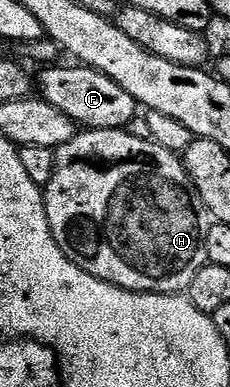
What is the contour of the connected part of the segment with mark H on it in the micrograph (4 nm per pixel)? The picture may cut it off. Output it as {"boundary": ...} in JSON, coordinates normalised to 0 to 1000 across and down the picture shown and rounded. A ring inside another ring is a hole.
{"boundary":[[[391,333],[348,336],[283,375],[235,382],[239,424],[222,432],[222,465],[187,494],[187,527],[204,568],[222,584],[222,599],[257,638],[291,654],[300,674],[330,680],[357,700],[422,716],[461,731],[487,731],[496,742],[539,742],[548,752],[596,752],[643,762],[752,762],[809,755],[813,739],[857,716],[865,698],[896,685],[900,656],[891,654],[891,612],[900,594],[917,589],[922,561],[883,535],[874,509],[848,496],[830,460],[813,455],[813,434],[800,432],[791,408],[757,401],[726,380],[691,370],[652,370],[604,349],[565,349],[565,336],[526,339],[400,339]]]}

